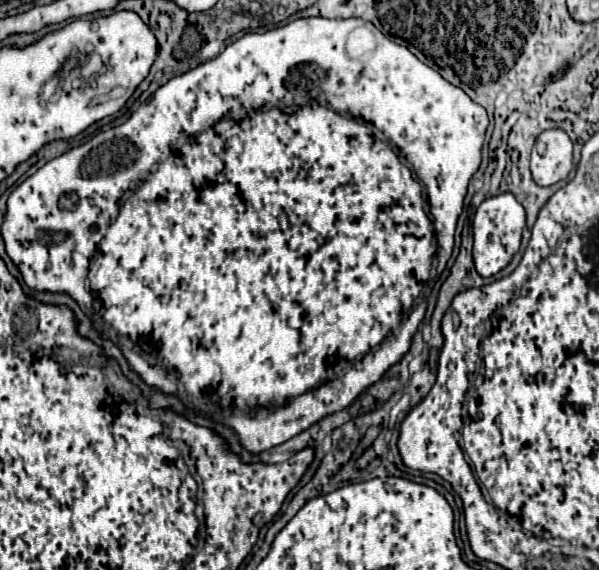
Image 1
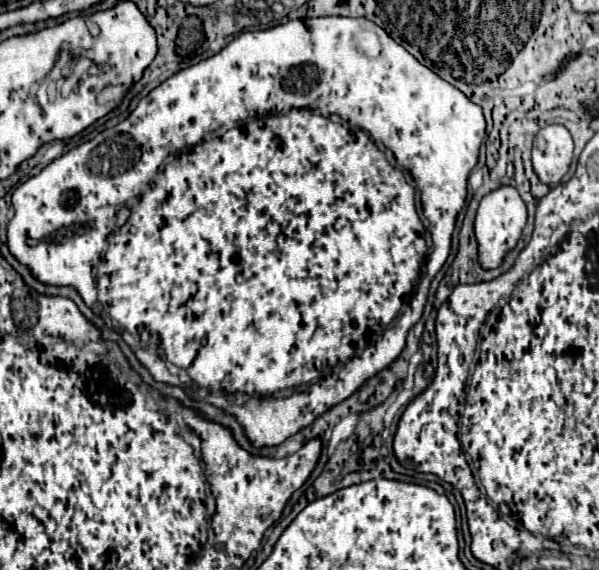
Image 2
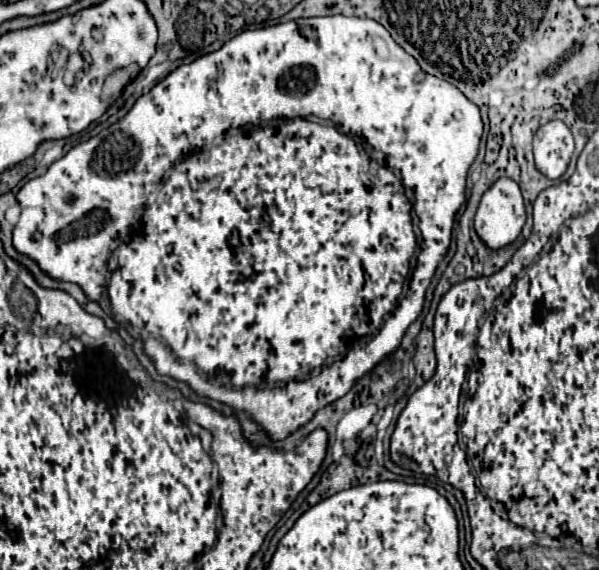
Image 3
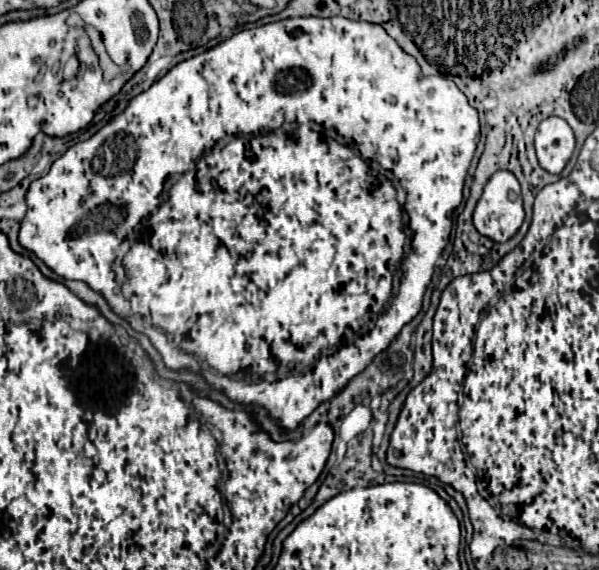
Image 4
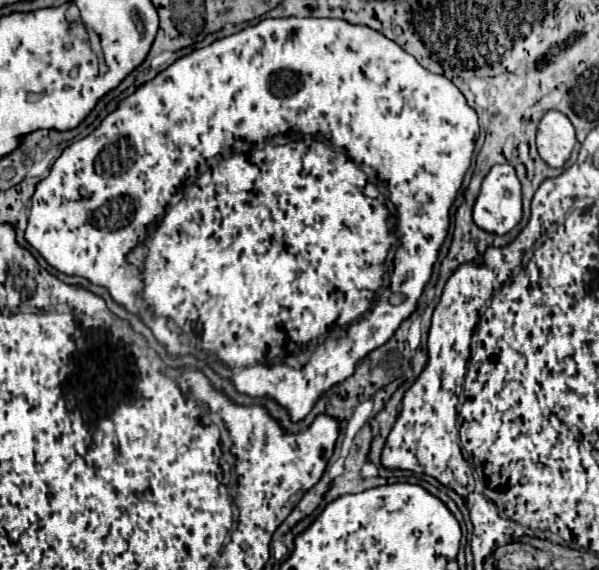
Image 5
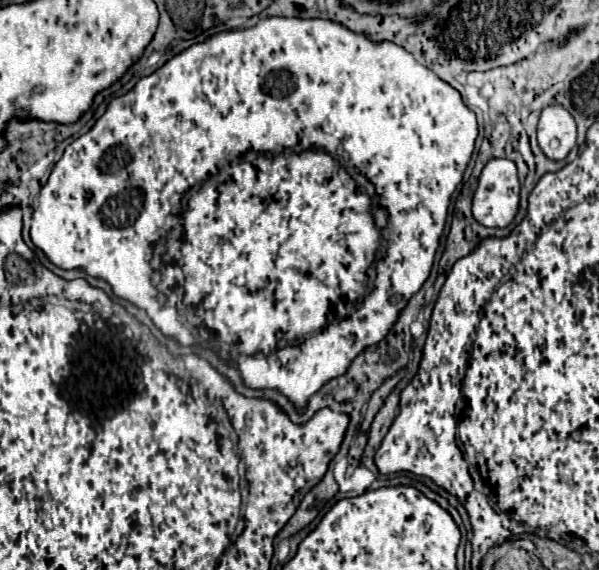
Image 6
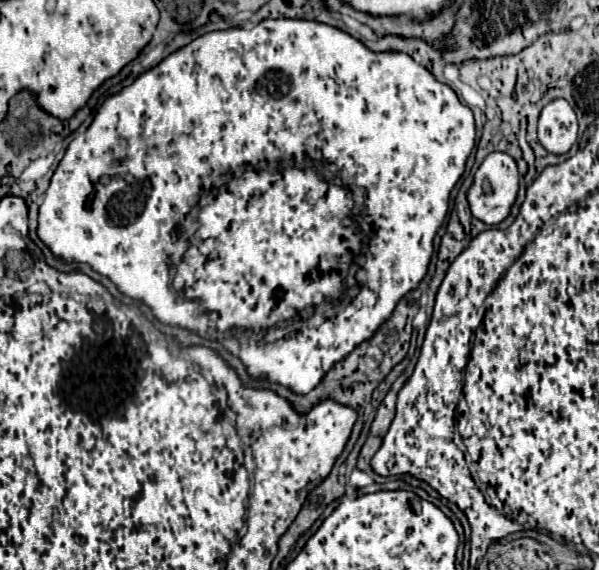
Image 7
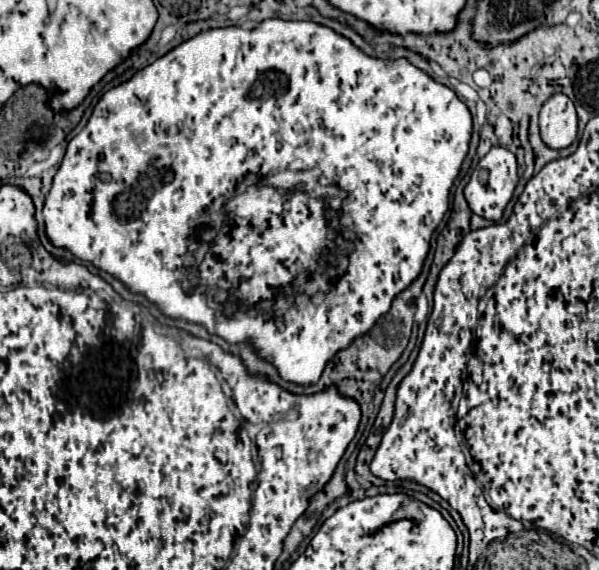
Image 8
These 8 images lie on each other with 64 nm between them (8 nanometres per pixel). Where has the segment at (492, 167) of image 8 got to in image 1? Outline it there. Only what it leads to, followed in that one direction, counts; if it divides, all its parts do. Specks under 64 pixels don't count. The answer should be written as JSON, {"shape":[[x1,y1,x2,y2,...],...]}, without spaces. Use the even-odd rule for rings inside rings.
{"shape":[[510,192,492,196,478,206,474,222,472,222,472,232,474,232,472,258,474,258,474,268,482,278,490,278,498,274,512,262,514,254,520,250,520,238,522,238,524,226,526,226,524,208,522,204,518,204,514,194]]}

